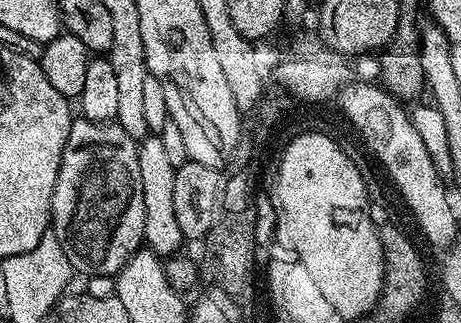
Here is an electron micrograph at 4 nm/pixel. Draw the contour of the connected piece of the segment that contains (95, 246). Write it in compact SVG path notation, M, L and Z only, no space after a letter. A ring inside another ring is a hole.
M79 117L71 124L71 132L65 141L65 149L63 150L61 165L59 166L57 181L53 189L53 197L51 198L50 226L53 228L53 234L57 237L57 241L61 241L61 249L65 249L65 257L69 257L72 268L76 272L84 271L84 276L109 275L114 277L118 275L123 266L131 259L131 256L144 246L145 197L141 193L141 165L137 165L138 156L139 148L136 140L132 139L129 133L125 133L125 129L121 129L119 124L114 121L96 121Z

